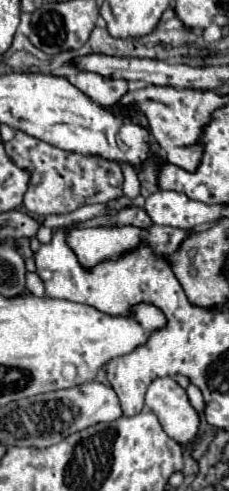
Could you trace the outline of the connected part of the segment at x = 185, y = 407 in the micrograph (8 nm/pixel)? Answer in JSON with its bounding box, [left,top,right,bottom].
[146,378,200,444]

